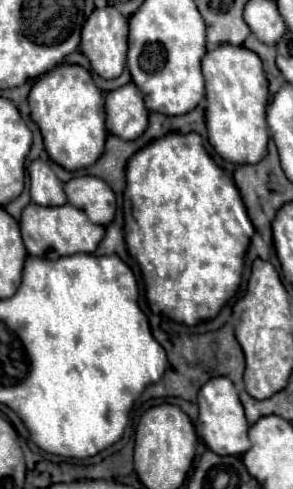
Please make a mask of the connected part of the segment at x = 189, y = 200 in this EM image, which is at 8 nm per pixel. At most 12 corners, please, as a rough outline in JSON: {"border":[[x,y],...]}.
{"border":[[198,133],[126,167],[152,313],[196,325],[240,287],[254,226]]}

